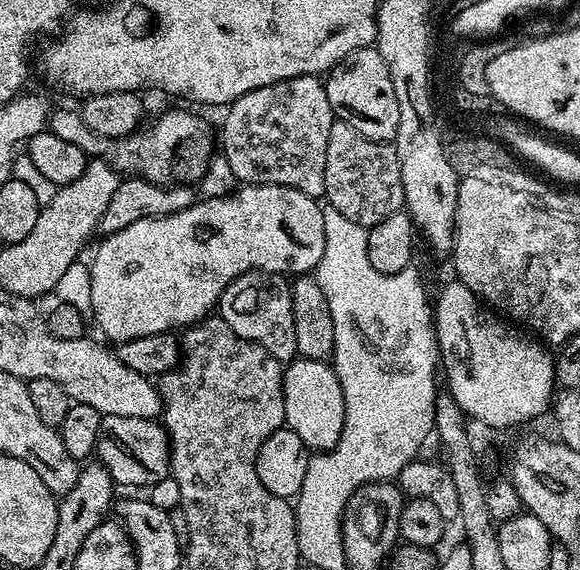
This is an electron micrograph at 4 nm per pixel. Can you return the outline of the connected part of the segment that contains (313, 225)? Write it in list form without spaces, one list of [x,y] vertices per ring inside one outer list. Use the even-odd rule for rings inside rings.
[[[242,185],[232,194],[222,198],[205,198],[194,201],[183,212],[175,212],[158,218],[144,218],[135,220],[135,224],[127,224],[127,228],[116,230],[113,234],[106,234],[100,240],[97,251],[93,254],[93,263],[89,266],[89,282],[87,289],[91,292],[91,304],[93,312],[92,321],[97,321],[97,326],[110,338],[110,343],[126,342],[139,336],[151,336],[152,334],[167,334],[180,331],[182,328],[197,325],[203,318],[210,317],[209,310],[218,305],[221,293],[228,288],[230,282],[234,282],[239,276],[249,274],[253,270],[260,270],[263,274],[280,274],[282,276],[305,276],[316,271],[319,260],[323,256],[325,237],[323,236],[323,206],[317,198],[307,196],[295,188],[286,186],[247,186]]]

